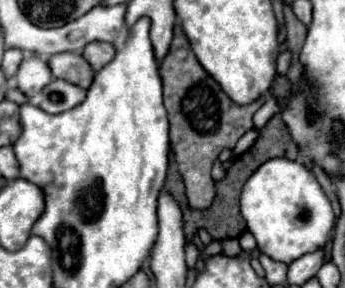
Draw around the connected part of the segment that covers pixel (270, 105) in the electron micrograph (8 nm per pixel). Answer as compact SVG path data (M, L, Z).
M271 98L271 100L267 100L257 112L255 112L255 116L253 116L253 122L255 122L255 128L263 128L265 124L267 124L267 120L275 114L279 110L279 106L277 106L277 100L275 98Z

